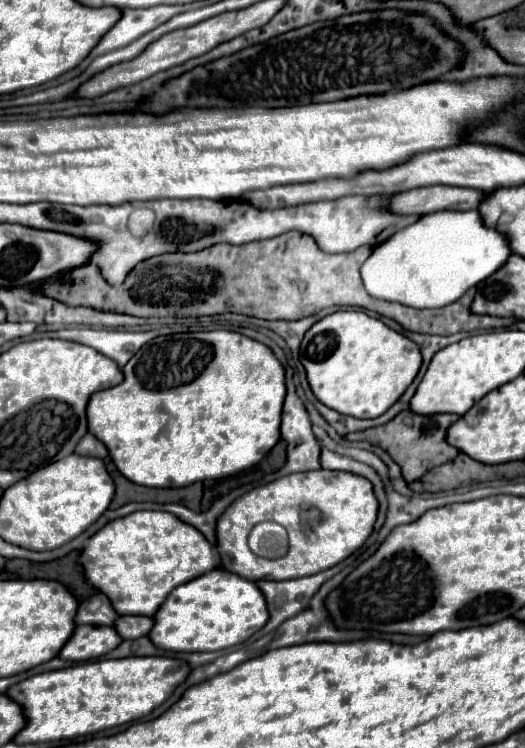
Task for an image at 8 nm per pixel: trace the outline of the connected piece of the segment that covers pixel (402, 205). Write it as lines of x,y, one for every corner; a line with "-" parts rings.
425,186
399,192
391,198
389,208
397,214
429,214
437,210
479,210
485,192
457,186

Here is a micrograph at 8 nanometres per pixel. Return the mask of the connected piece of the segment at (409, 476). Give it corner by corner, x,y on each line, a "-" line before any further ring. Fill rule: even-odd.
401,412
383,426
369,428
363,432
353,432
351,440
367,440
375,446
381,446
401,466
403,478
407,482
415,482
431,468
441,466
443,462
449,462
459,454
459,450
447,442
447,430
451,424
457,422
457,418
459,418
457,414
431,414
431,416
423,418
421,414
415,414
415,412
407,412
407,416
405,416
405,412
-
423,460
427,462
425,466
423,466

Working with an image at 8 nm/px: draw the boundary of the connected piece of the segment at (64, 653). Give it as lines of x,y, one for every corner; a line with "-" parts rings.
77,626
69,642
59,652
59,658
71,660
71,662
85,662
95,660
111,650
115,650
121,644
121,636
113,632
113,628
101,628
101,626

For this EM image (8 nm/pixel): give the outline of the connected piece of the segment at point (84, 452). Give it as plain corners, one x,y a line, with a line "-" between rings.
85,434
81,438
81,442
75,448
75,454
79,456
95,456
95,458
105,458
109,452
105,448
105,444
101,444
93,434

